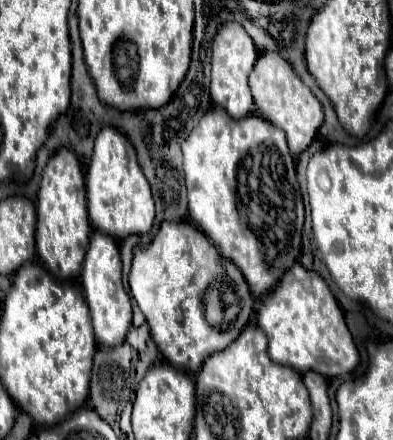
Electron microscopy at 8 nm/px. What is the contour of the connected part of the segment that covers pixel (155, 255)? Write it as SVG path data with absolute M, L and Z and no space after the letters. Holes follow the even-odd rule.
M184 220L162 222L152 242L148 242L146 246L134 248L132 272L128 278L132 296L138 302L142 314L146 316L150 334L156 346L160 348L160 352L164 354L164 358L176 368L192 372L192 374L200 370L208 354L224 350L236 340L236 336L240 334L244 322L248 320L252 312L252 302L248 310L240 312L240 298L234 286L228 282L228 278L216 278L216 276L236 276L236 282L244 282L244 286L248 286L238 266L232 260L224 258L216 250L216 246L212 246L210 238L190 222L184 222ZM204 314L208 322L212 322L212 326L220 330L212 328L206 322ZM234 322L236 322L236 328L226 330Z

